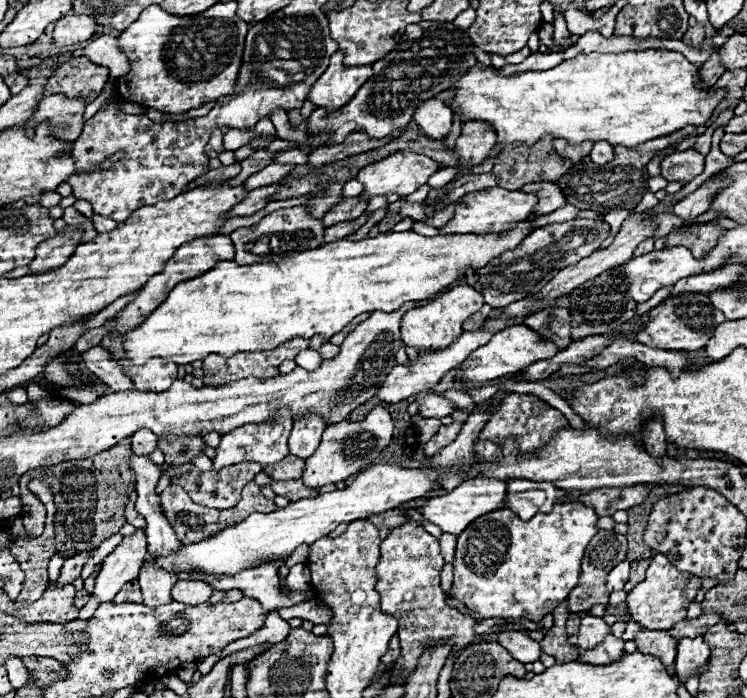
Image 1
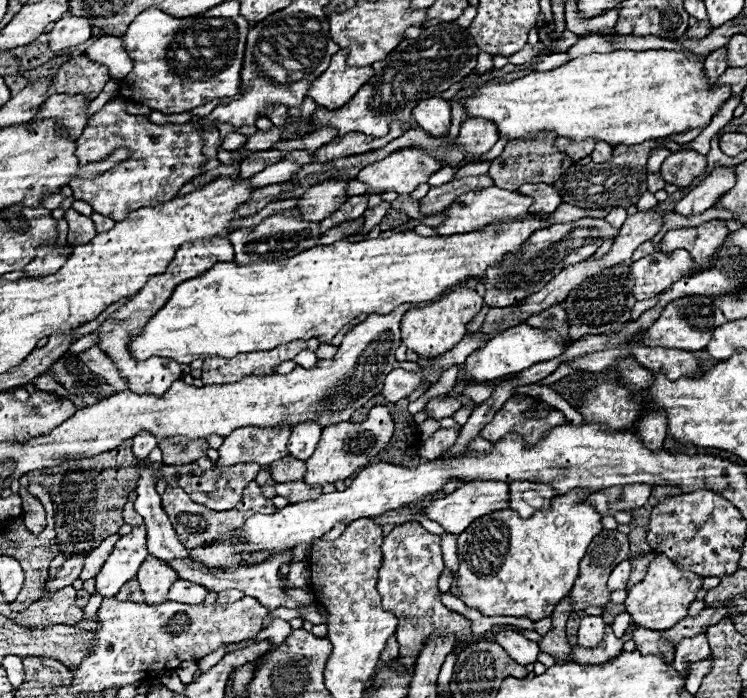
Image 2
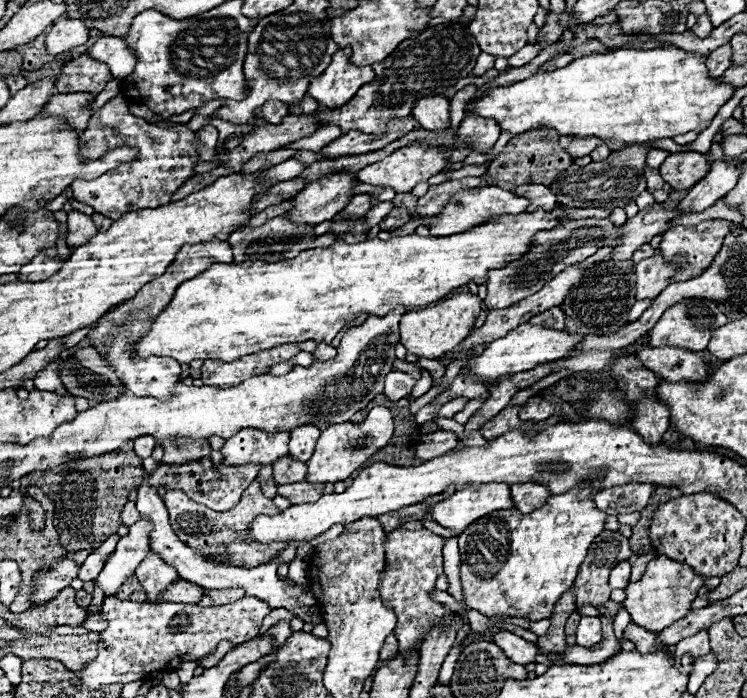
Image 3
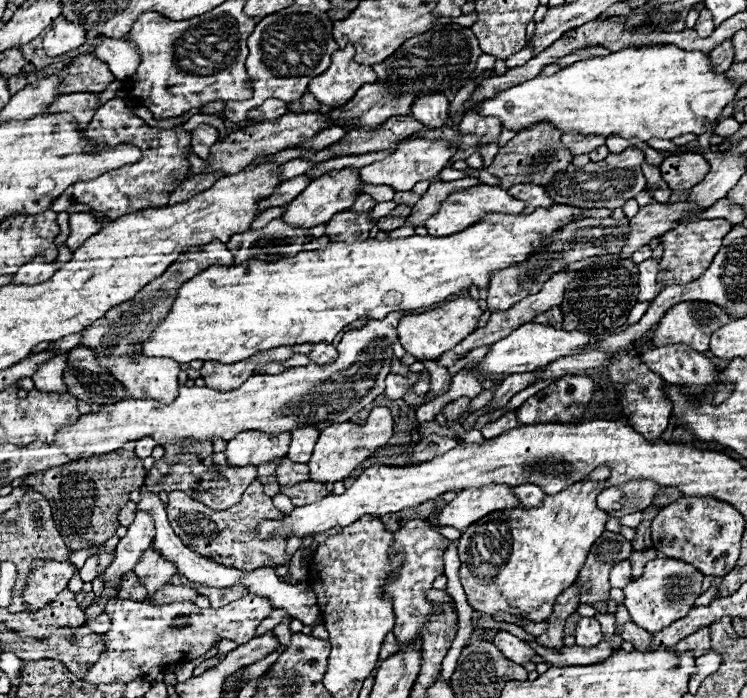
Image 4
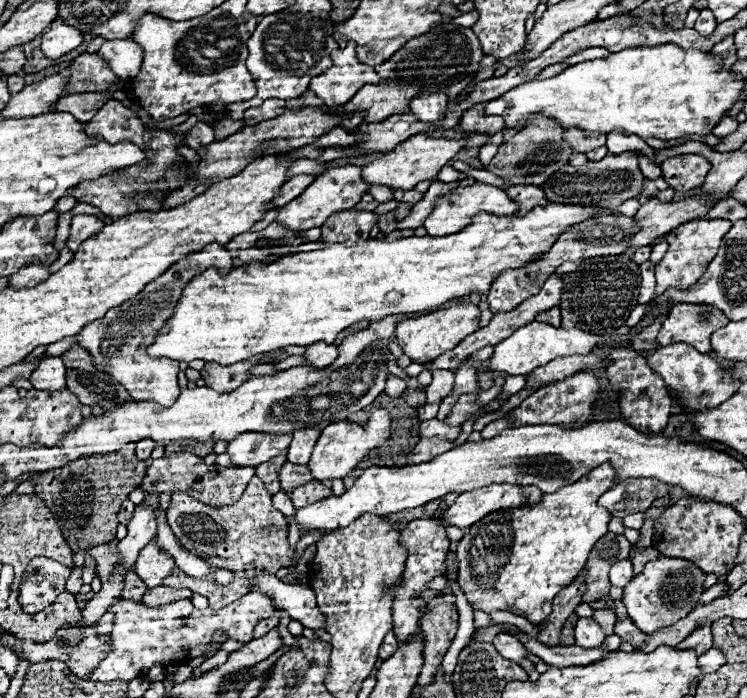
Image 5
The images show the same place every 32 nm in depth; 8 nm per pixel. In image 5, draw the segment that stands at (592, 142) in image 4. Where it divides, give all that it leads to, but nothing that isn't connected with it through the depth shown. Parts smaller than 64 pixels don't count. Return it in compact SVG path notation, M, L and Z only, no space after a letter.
M570 128L564 140L570 142L574 152L582 152L582 154L606 144L606 136L602 136L602 132L578 132L578 128Z

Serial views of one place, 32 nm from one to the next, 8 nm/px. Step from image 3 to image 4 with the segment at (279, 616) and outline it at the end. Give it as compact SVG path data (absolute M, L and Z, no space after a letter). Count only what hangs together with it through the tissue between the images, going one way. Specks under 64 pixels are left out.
M274 610L262 624L258 624L258 628L256 628L256 636L262 636L262 634L266 634L268 630L272 630L282 618L286 618L288 614L284 612L284 610Z

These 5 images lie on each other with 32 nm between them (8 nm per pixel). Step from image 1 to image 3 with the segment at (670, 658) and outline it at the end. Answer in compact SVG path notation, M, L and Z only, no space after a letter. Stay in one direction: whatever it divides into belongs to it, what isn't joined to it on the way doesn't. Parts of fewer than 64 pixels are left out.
M632 622L624 628L624 638L634 642L636 644L636 650L642 652L642 654L648 654L648 652L658 652L658 650L666 650L666 646L656 646L656 634L654 632L648 632L640 626L634 626Z

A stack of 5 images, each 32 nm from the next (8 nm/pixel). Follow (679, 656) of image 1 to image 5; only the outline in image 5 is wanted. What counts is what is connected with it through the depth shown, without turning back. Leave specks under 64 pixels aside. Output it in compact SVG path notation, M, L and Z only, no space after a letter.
M700 624L686 640L682 640L678 644L680 650L686 650L686 648L694 648L696 654L704 654L706 650L712 648L712 632L710 632L710 626L712 624Z

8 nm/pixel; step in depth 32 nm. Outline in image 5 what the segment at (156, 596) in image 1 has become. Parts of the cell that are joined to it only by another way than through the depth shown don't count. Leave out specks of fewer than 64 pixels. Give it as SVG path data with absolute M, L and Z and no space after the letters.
M156 536L148 544L148 548L142 548L142 554L136 560L136 574L144 580L148 588L160 586L162 580L172 572L172 568L174 560L170 560L170 556L166 556L166 552L158 548Z

